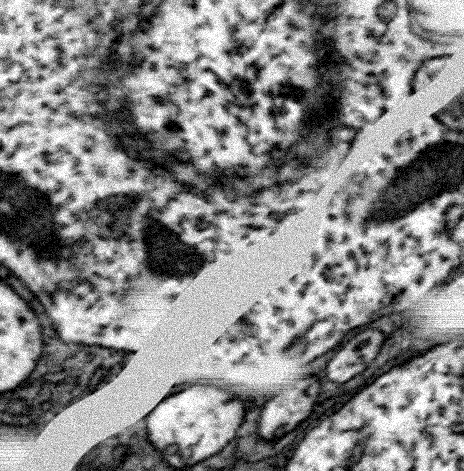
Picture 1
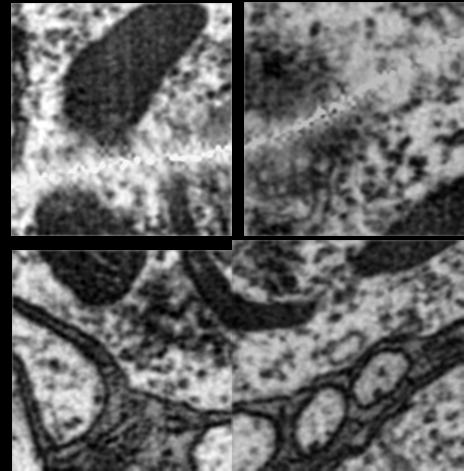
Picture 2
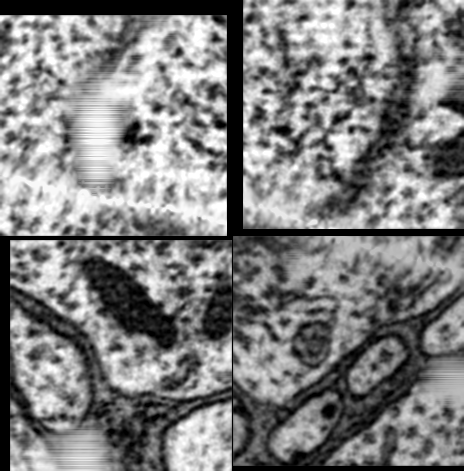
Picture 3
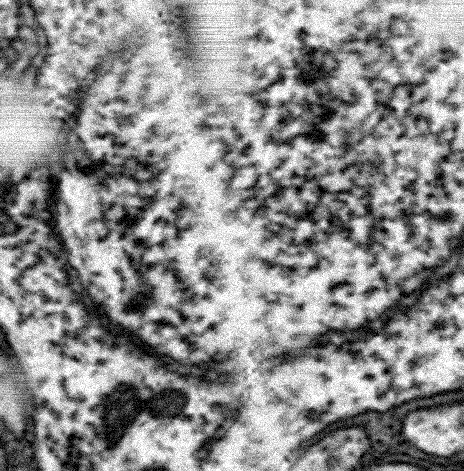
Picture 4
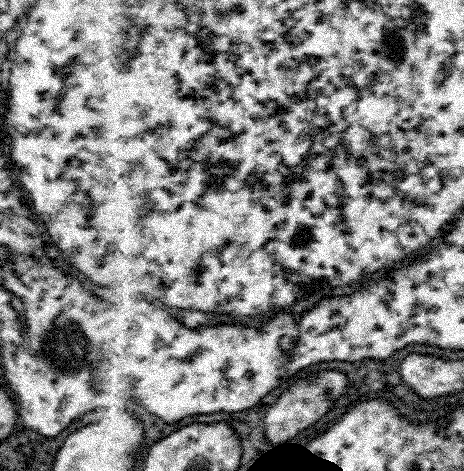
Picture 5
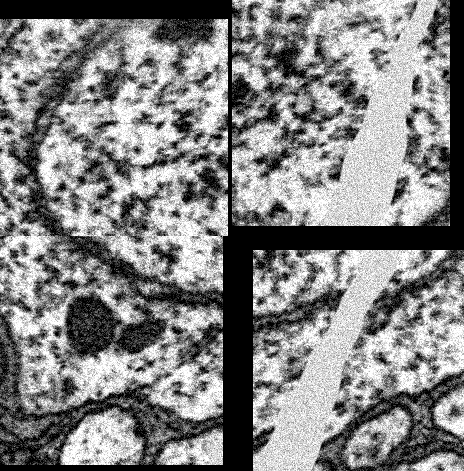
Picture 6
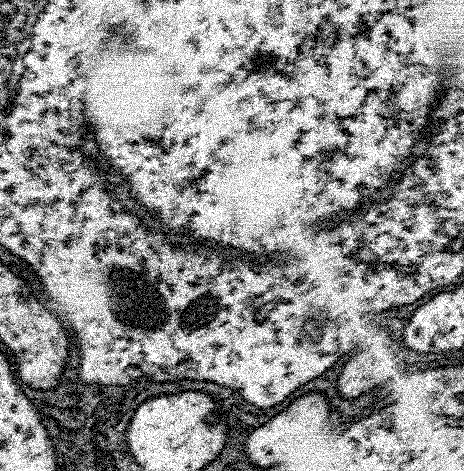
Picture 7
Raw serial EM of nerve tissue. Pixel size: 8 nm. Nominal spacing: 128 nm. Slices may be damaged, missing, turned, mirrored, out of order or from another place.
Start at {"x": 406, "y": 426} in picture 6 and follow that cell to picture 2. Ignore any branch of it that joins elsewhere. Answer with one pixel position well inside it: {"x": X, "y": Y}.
{"x": 382, "y": 373}

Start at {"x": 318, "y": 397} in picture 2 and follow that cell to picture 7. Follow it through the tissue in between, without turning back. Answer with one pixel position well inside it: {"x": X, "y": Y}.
{"x": 277, "y": 441}

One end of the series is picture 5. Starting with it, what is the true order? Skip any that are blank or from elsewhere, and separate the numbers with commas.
5, 4, 6, 7, 3, 1, 2

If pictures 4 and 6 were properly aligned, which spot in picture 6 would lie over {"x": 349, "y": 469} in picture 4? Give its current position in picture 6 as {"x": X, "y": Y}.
{"x": 383, "y": 462}

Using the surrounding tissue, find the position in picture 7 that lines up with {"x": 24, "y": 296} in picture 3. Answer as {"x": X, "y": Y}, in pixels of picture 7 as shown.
{"x": 20, "y": 257}

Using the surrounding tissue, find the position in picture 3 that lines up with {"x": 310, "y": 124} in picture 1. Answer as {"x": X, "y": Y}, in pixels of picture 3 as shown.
{"x": 338, "y": 131}

